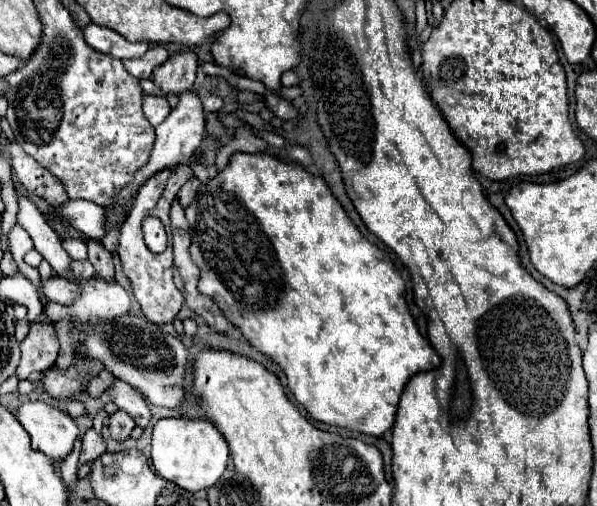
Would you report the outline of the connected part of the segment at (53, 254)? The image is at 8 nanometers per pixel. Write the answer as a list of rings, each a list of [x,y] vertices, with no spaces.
[[[17,194],[17,200],[19,200],[17,222],[29,232],[29,236],[35,244],[35,250],[43,254],[43,258],[53,266],[55,274],[71,278],[71,274],[67,272],[71,258],[63,250],[57,232],[47,224],[43,214],[37,210],[37,206],[29,198]]]

